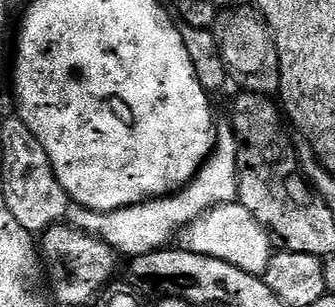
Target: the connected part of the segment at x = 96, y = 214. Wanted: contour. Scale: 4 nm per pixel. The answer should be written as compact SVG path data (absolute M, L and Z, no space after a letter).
M223 124L218 127L215 149L212 150L211 157L182 190L120 210L86 210L84 206L72 205L67 211L66 221L76 230L84 230L86 234L102 239L114 248L116 255L127 254L126 257L132 259L154 250L164 249L170 243L167 241L174 234L176 237L194 218L199 218L214 206L223 206L227 202L236 201L238 197L237 140L230 125Z

